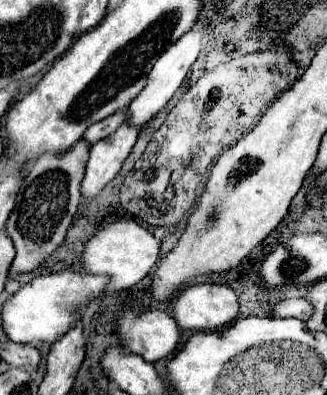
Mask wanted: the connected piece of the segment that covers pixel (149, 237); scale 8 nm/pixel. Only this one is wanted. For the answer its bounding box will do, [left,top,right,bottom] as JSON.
[81,219,161,291]

